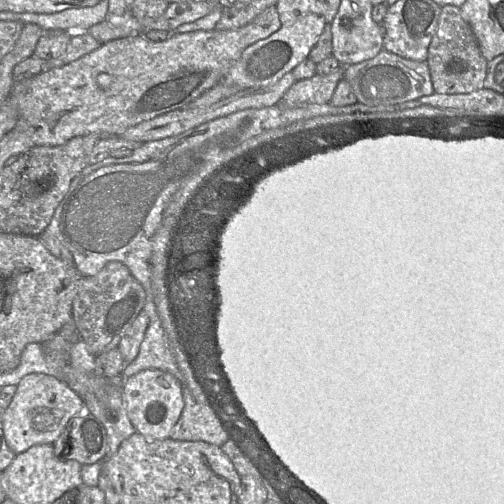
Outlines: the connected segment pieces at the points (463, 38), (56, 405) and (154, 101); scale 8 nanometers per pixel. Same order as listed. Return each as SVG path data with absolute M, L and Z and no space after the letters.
M458 6L441 7L438 27L429 44L426 62L435 93L463 94L483 88L488 61L483 56L477 38L470 25L463 19Z
M43 373L25 375L5 409L2 429L9 448L15 455L38 444L53 444L65 429L67 423L83 413L84 402L64 381Z
M271 6L257 15L249 24L233 30L210 30L210 31L193 31L186 33L171 33L170 37L164 41L154 42L147 39L144 35L130 35L128 37L108 41L86 54L85 56L63 66L47 67L41 73L15 82L11 95L16 98L18 109L18 120L26 122L34 129L33 141L36 146L59 146L68 142L77 136L88 134L117 136L123 133L127 128L135 126L143 121L153 119L167 112L181 109L190 102L200 97L207 90L213 88L218 82L222 81L233 63L239 59L242 52L251 44L269 37L279 30L281 21L276 6Z

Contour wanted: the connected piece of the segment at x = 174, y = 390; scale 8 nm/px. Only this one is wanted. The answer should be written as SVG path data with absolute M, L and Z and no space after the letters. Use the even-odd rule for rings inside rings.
M146 369L124 379L123 404L135 430L150 440L168 439L184 408L182 388L175 376Z

